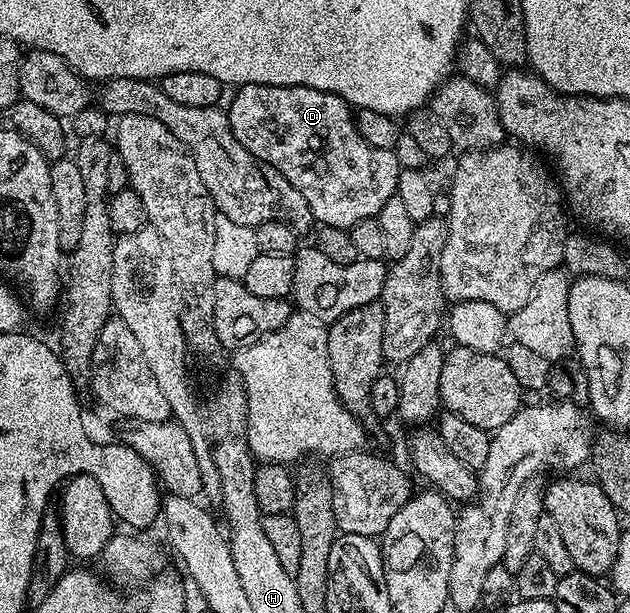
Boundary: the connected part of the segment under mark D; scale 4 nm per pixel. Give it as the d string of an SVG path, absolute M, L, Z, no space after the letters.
M247 84L238 89L235 100L231 100L231 104L227 107L227 113L229 115L229 123L231 124L231 132L235 136L235 140L239 140L239 144L243 144L243 148L247 148L247 152L251 152L251 156L255 156L264 162L270 162L293 185L299 192L299 196L303 196L303 200L307 200L307 208L311 208L314 219L321 226L334 226L335 228L349 231L355 224L359 224L359 220L376 218L379 211L383 208L383 204L387 204L387 200L391 200L396 195L397 181L402 172L397 155L394 154L393 150L384 150L383 148L373 147L369 144L360 132L357 131L355 114L349 103L331 92L319 92L319 88L307 88L306 86Z

